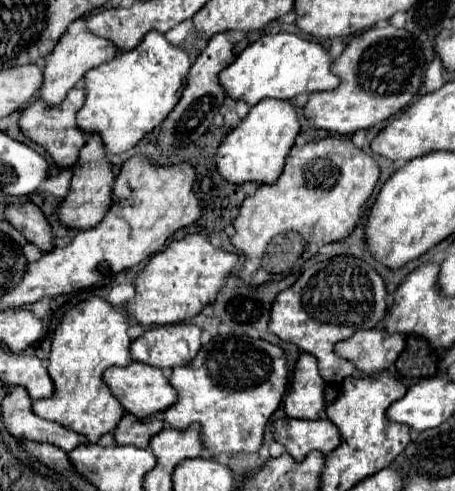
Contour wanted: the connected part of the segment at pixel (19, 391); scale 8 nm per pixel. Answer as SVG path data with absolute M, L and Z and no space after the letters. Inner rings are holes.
M15 386L1 402L1 416L5 428L19 438L21 442L31 440L31 442L47 442L53 444L67 454L79 446L79 444L89 444L89 440L77 432L67 430L65 426L39 418L31 410L31 398L23 386Z

